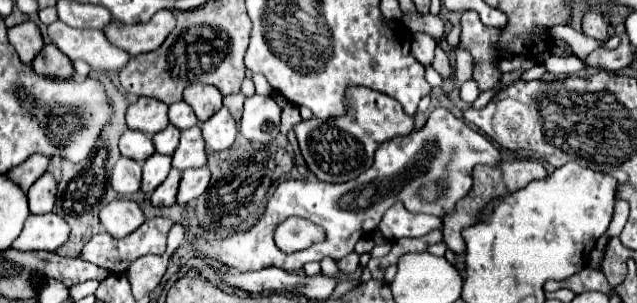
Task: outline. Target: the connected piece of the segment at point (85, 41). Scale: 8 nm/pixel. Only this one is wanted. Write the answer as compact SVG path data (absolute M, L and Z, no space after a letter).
M61 20L49 28L51 42L71 60L83 60L95 70L121 70L129 62L129 54L115 48L103 30L77 30Z

